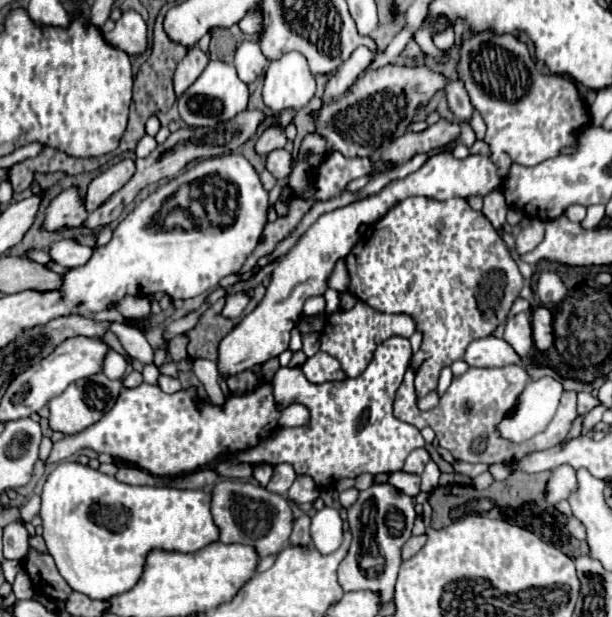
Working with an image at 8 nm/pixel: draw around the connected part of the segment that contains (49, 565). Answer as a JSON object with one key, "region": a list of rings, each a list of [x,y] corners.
{"region":[[[29,548],[27,556],[23,560],[23,566],[25,566],[29,578],[31,578],[31,574],[35,574],[35,568],[39,570],[39,578],[43,580],[39,586],[39,592],[43,592],[45,596],[49,596],[53,600],[67,600],[69,594],[73,592],[69,588],[69,584],[65,584],[63,576],[57,572],[57,566],[49,554],[41,554],[35,548]]]}

